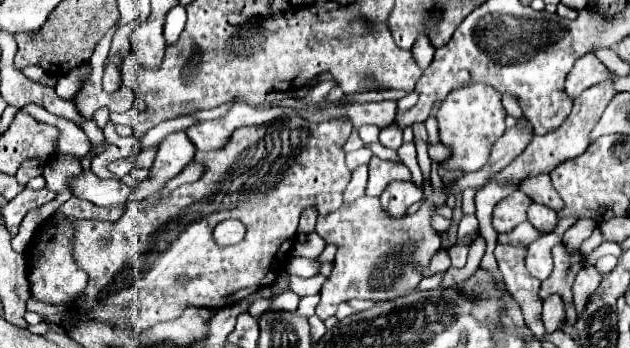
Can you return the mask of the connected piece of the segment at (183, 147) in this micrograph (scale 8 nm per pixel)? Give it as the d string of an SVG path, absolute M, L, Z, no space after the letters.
M171 134L159 144L159 152L155 158L153 168L149 170L149 178L135 186L135 192L139 200L147 198L159 184L165 184L165 180L175 178L191 160L195 158L195 146L187 138L187 134Z

